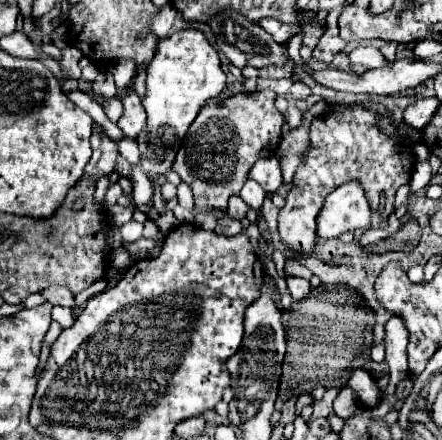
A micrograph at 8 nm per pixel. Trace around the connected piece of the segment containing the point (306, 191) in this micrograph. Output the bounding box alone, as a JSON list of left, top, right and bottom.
[278,105,416,255]

